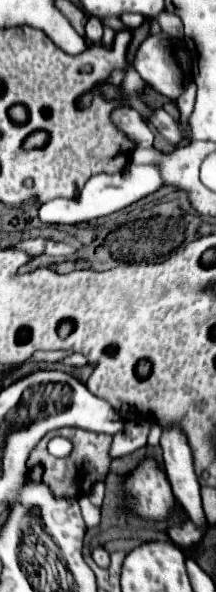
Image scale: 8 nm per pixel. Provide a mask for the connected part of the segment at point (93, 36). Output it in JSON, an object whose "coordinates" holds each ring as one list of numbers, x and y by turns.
{"coordinates":[[94,16,88,18,88,24,86,24,86,38,90,42,100,42,102,40,102,22]]}

